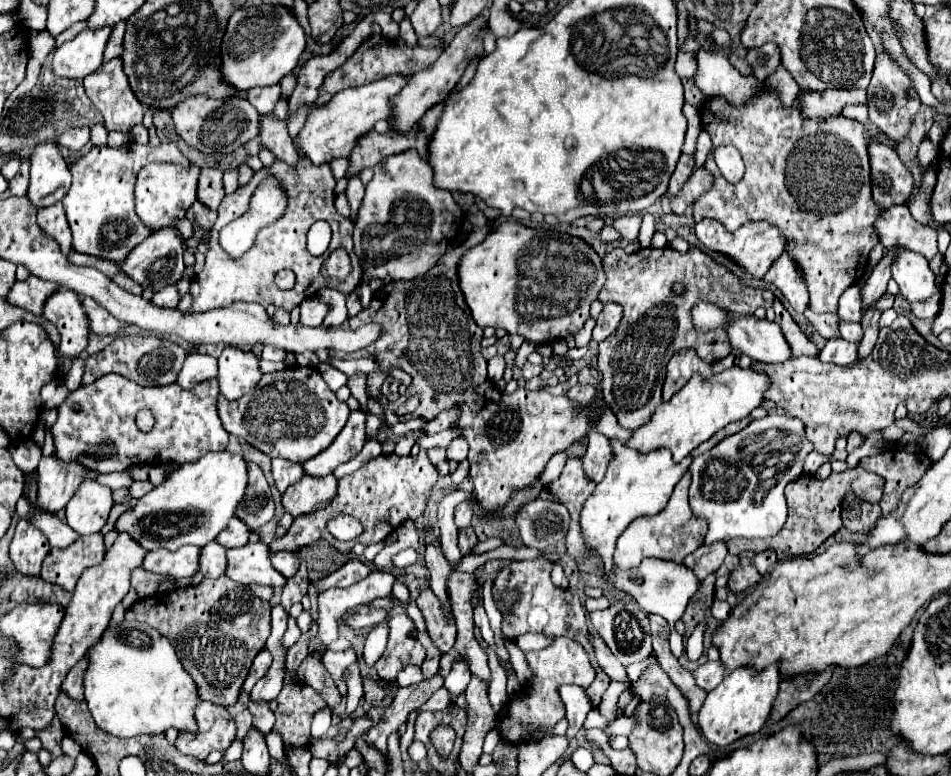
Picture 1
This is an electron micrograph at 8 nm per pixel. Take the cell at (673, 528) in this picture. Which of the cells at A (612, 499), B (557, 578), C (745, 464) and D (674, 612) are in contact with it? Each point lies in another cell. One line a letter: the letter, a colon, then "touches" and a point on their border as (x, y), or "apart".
A: touches (644, 516)
B: apart
C: touches (692, 510)
D: touches (648, 557)

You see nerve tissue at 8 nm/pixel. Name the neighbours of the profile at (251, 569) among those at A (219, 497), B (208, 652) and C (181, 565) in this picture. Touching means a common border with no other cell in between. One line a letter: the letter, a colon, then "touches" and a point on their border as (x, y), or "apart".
A: apart
B: touches (236, 581)
C: apart

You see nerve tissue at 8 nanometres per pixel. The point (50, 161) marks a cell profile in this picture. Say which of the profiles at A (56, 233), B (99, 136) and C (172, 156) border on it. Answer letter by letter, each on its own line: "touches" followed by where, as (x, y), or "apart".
A: touches (50, 205)
B: apart
C: touches (71, 183)

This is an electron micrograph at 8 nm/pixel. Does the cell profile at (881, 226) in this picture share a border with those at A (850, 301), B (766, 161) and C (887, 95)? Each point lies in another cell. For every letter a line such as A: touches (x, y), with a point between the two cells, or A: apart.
A: apart
B: touches (874, 225)
C: apart

